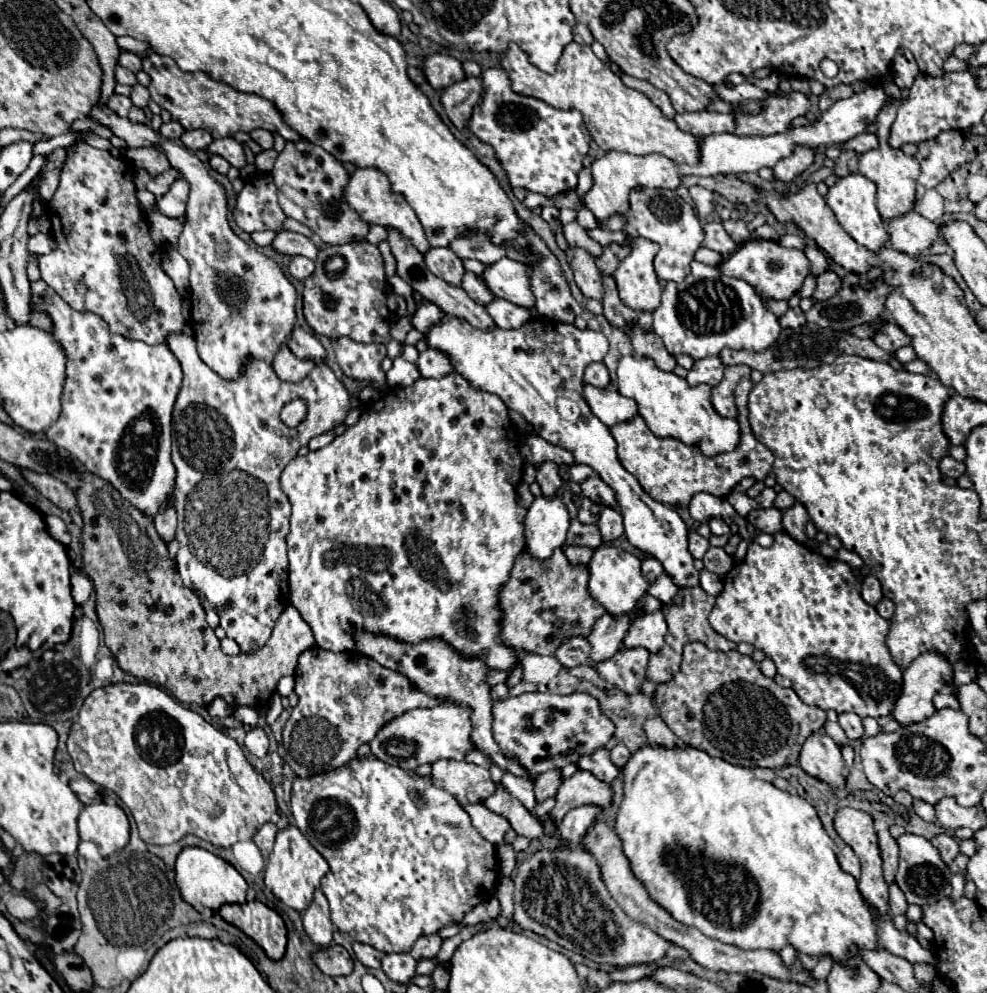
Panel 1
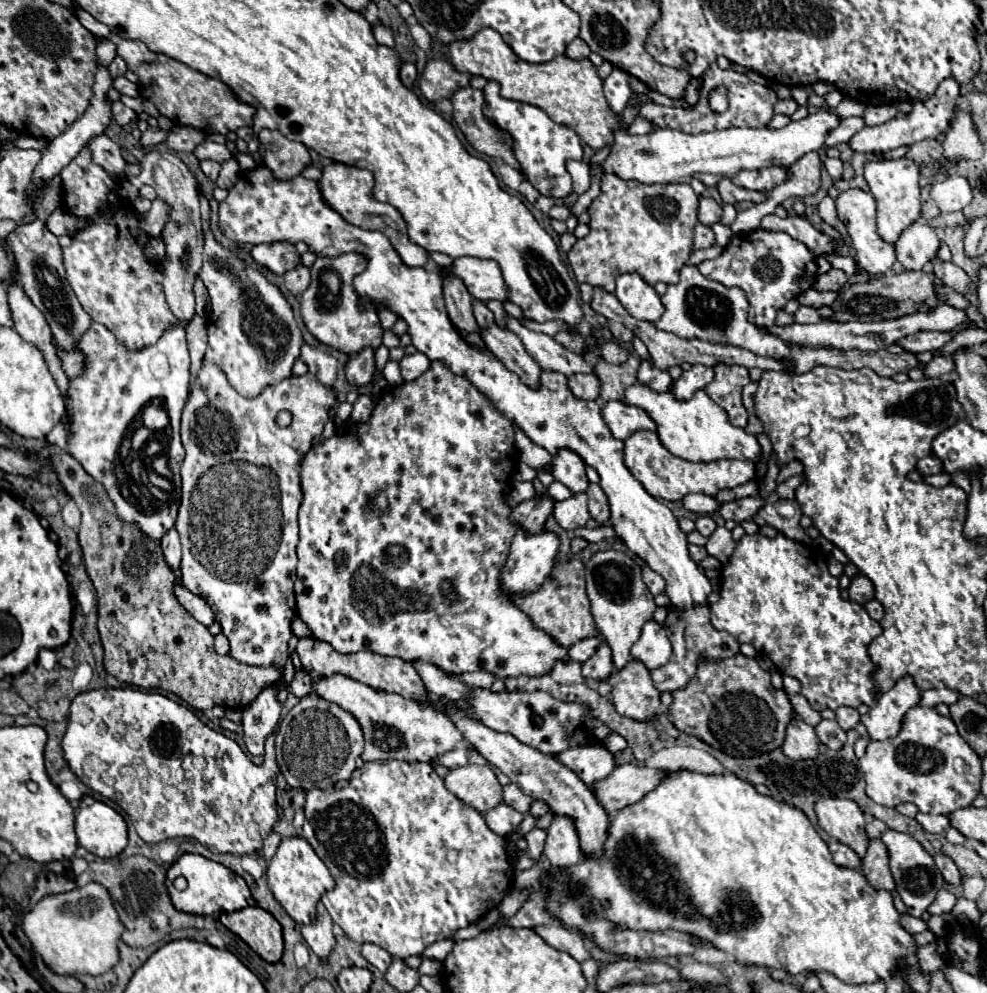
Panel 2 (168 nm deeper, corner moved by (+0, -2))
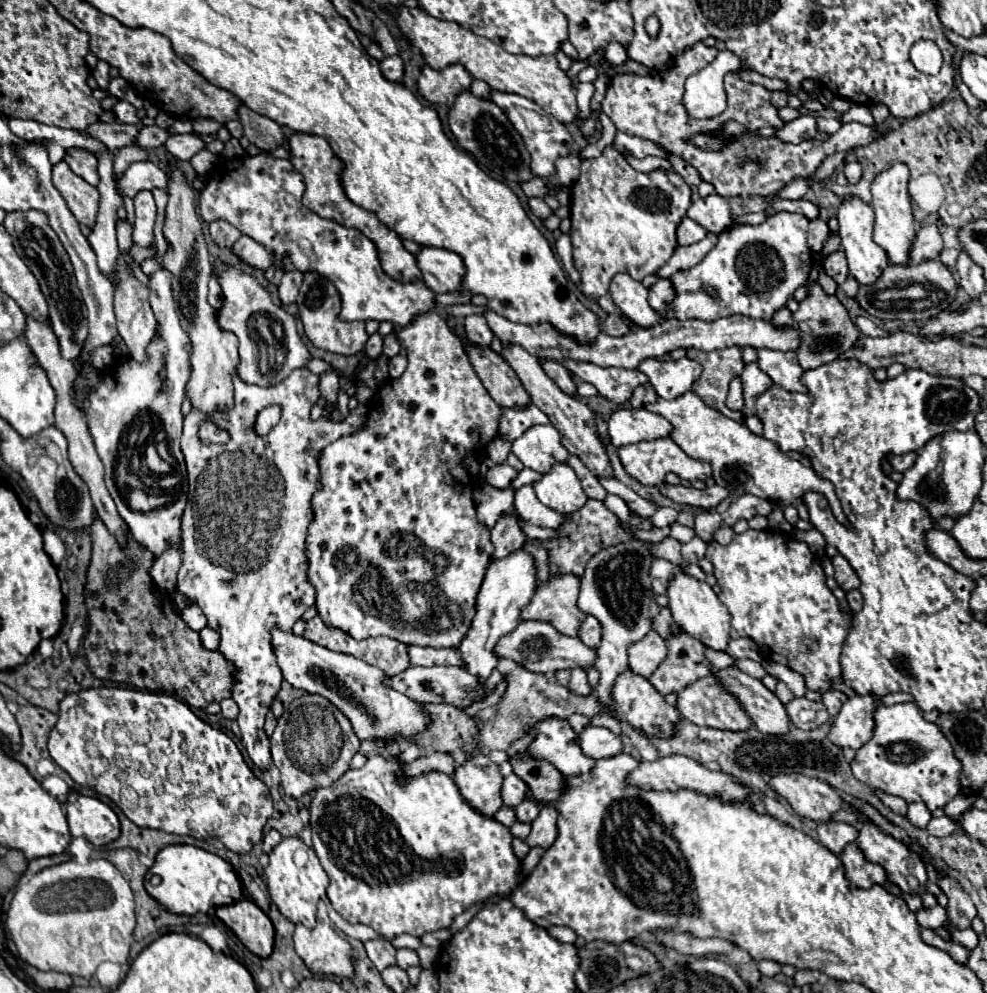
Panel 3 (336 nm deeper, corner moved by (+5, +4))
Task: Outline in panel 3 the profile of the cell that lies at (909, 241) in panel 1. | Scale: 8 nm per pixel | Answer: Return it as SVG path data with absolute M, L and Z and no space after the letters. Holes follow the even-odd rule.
M924 225L916 231L916 237L912 241L910 247L910 265L918 265L922 261L930 261L936 259L940 255L940 251L944 249L942 245L942 237L936 225Z

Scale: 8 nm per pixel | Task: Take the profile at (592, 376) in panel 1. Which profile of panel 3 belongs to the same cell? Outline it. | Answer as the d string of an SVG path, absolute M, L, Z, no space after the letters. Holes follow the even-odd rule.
M542 361L542 369L566 395L576 395L578 383L576 383L574 375L566 367L562 367L556 361Z

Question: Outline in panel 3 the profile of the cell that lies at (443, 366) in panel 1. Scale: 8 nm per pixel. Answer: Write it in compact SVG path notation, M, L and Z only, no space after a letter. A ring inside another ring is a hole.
M404 355L392 357L392 359L390 359L390 377L392 377L392 379L400 377L400 375L406 371L406 365L408 365L408 361L406 361Z

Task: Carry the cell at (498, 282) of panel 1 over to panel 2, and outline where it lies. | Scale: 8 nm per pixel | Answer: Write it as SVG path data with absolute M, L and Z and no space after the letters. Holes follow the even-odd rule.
M457 257L443 271L453 277L459 277L473 299L507 301L507 289L501 277L501 269L495 261L477 257Z

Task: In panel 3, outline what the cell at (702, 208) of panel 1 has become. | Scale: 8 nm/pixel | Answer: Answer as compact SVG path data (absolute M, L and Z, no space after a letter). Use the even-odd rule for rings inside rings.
M708 195L696 199L688 209L688 217L700 223L710 233L722 233L732 225L728 201L722 199L720 195Z

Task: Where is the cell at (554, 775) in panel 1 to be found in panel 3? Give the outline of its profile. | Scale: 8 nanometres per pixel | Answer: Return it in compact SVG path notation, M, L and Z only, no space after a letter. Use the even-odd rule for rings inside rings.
M524 799L522 805L516 807L516 817L518 821L524 821L524 823L532 823L540 813L540 805L532 799Z

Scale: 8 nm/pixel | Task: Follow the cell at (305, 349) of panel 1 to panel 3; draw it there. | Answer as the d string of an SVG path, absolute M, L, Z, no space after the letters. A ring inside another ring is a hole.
M326 371L326 373L320 375L320 393L322 393L322 397L326 397L326 401L330 401L330 403L326 405L326 413L324 413L324 417L328 415L330 407L336 405L338 387L340 387L340 383L338 383L338 375L336 375L334 371Z

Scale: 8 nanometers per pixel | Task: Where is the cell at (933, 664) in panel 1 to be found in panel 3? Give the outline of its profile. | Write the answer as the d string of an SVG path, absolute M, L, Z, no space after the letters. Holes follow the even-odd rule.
M856 695L848 699L848 703L838 713L838 719L834 719L830 739L840 747L852 747L860 749L864 743L868 743L874 735L874 711L882 705L880 695Z

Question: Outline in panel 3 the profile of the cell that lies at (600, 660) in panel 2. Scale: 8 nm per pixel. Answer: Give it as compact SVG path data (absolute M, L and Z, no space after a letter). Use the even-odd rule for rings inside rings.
M576 667L572 669L572 675L570 675L570 683L568 687L578 693L578 695L590 695L590 685L588 685L588 675L586 675L586 669L584 667Z

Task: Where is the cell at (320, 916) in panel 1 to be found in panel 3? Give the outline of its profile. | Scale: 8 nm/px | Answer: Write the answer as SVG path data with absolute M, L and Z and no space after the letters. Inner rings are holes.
M324 901L318 903L318 923L308 929L296 925L294 931L296 953L302 957L306 967L316 975L342 975L354 977L354 961L350 955L350 945L334 931L332 921L328 919Z

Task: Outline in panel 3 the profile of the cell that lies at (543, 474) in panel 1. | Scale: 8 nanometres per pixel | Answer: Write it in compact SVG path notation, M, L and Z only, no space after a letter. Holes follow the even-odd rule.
M516 511L502 513L492 529L492 545L494 545L492 557L506 557L506 553L520 549L526 543L526 539L528 537L522 529L522 517Z

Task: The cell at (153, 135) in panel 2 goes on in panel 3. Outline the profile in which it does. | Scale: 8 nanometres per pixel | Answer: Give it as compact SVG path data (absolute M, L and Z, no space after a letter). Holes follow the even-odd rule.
M94 123L86 127L86 133L94 133L108 149L122 149L128 145L134 145L136 135L140 133L142 125L124 125L124 123Z

